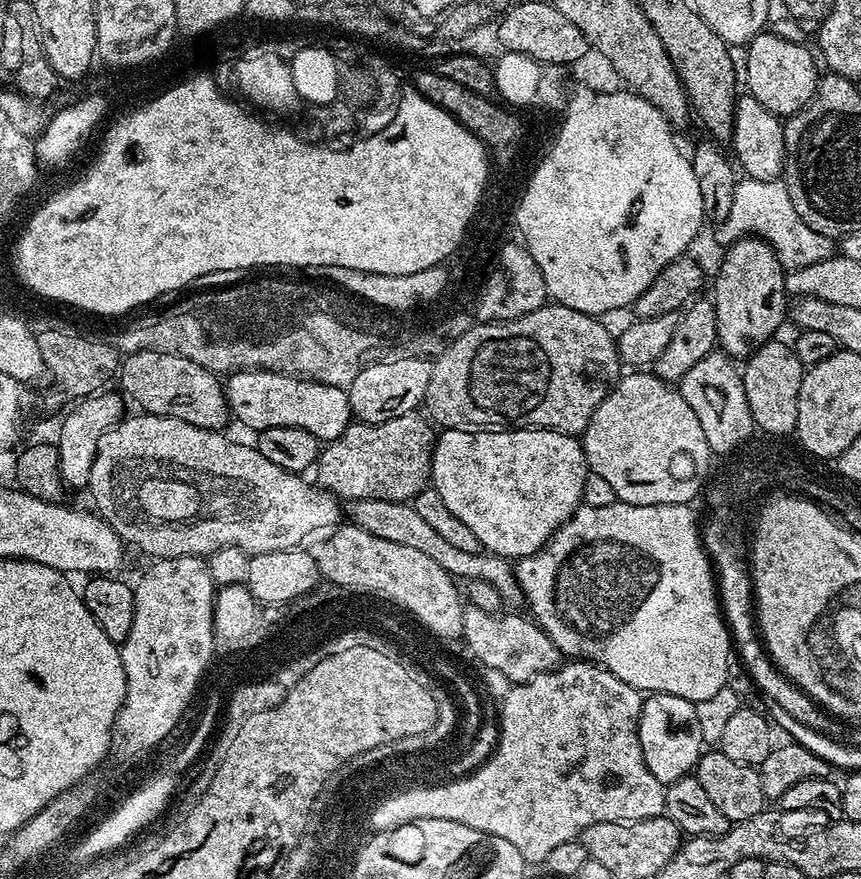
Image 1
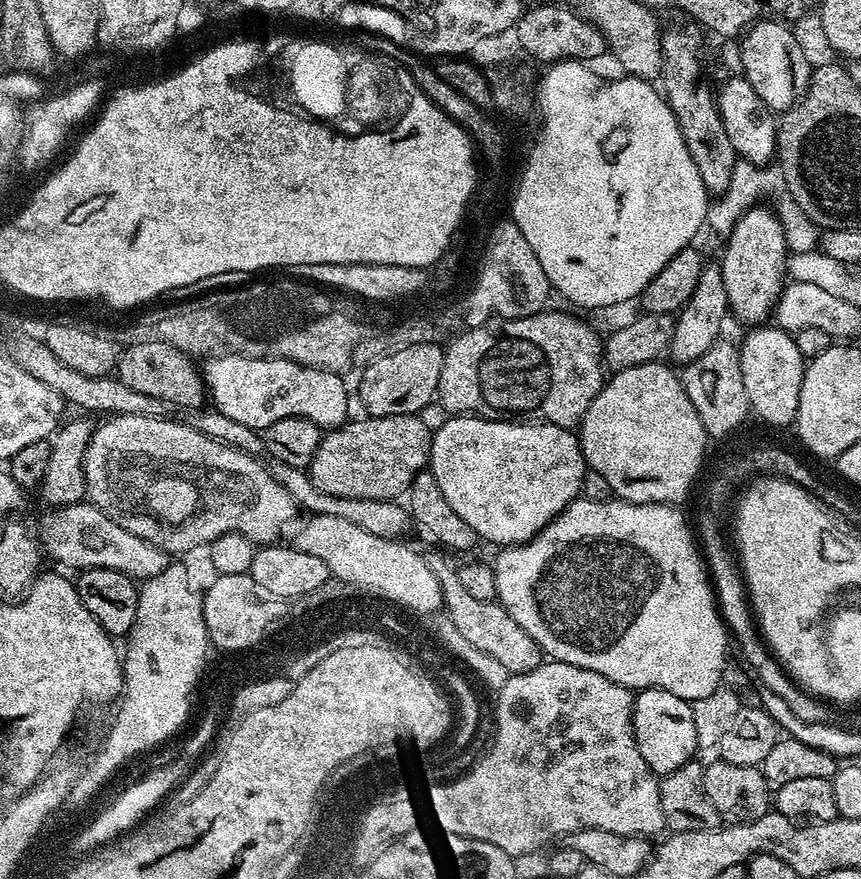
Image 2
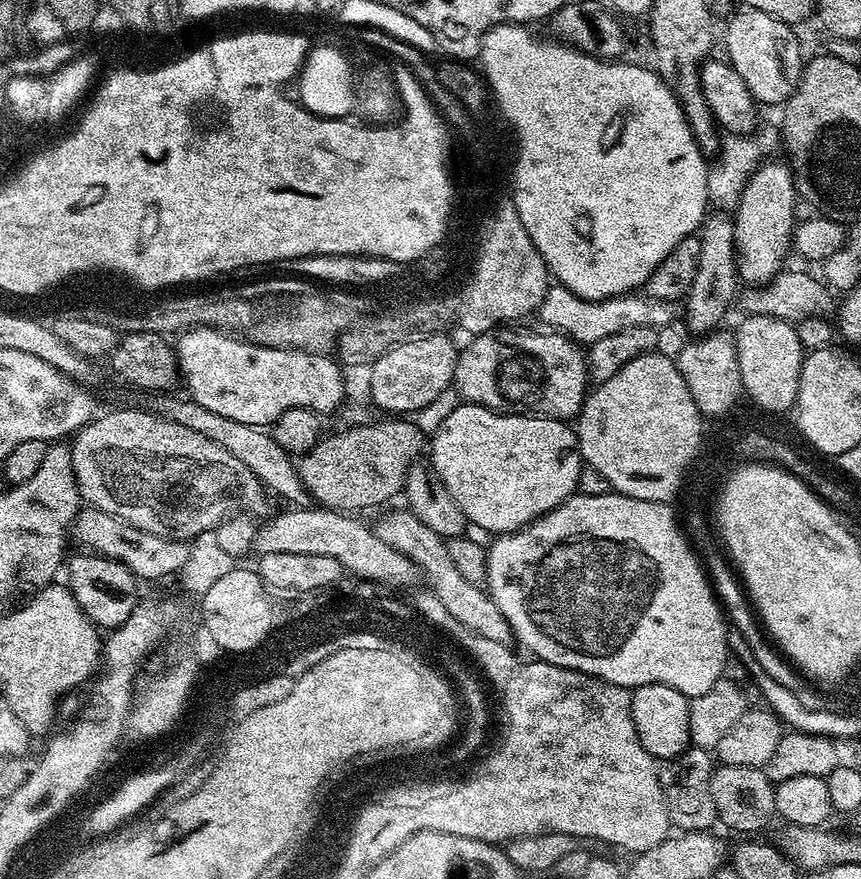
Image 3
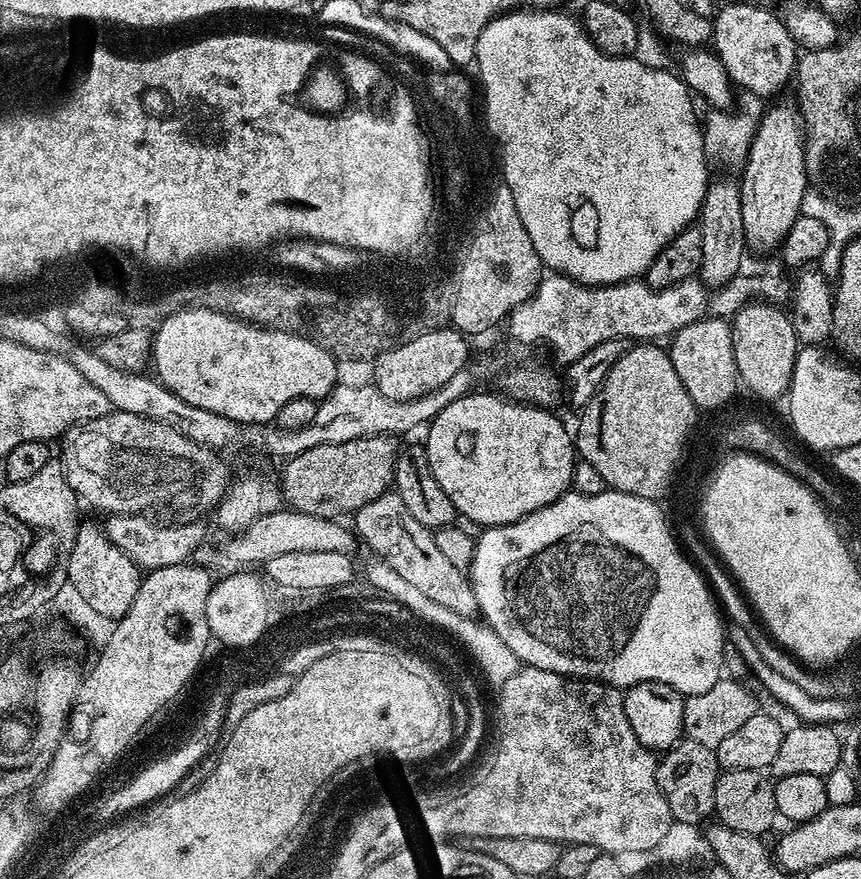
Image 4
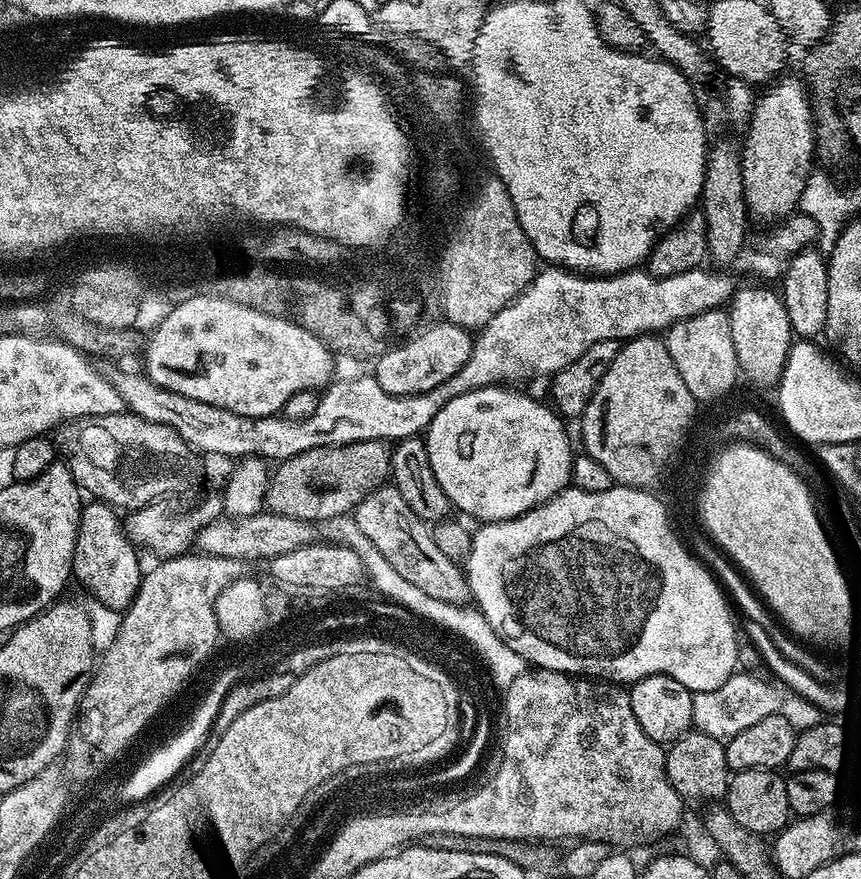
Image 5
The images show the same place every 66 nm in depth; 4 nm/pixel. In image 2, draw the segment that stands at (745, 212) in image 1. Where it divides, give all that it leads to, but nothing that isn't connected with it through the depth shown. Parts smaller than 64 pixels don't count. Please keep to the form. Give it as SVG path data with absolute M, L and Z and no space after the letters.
M739 159L731 174L730 185L721 196L715 197L708 205L707 227L712 228L721 236L727 236L732 232L733 226L740 220L744 210L755 207L765 194L779 194L774 203L774 211L783 226L783 236L787 240L788 249L792 252L813 251L819 241L819 231L813 221L805 214L800 206L793 200L793 196L786 190L783 172L774 164L761 166L750 163L748 160Z

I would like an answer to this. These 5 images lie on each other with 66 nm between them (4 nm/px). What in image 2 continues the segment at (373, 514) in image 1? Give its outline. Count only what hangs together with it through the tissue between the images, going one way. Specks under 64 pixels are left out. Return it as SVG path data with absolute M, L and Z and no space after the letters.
M282 463L275 465L274 475L277 482L292 495L296 504L303 511L305 508L305 513L313 516L343 518L346 522L354 522L354 526L359 526L361 530L367 530L369 534L378 534L378 538L386 538L387 540L400 540L411 528L414 528L411 511L403 503L395 500L375 501L367 498L332 497L315 485L305 469Z

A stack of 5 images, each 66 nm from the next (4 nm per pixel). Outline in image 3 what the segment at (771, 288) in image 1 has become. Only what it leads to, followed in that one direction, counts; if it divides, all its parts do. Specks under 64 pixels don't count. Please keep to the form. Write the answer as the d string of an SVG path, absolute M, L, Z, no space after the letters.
M764 162L756 169L756 172L749 178L745 185L745 190L740 196L734 209L734 219L732 225L734 226L734 242L736 243L736 275L745 285L763 285L768 283L772 277L778 275L785 267L784 259L790 256L790 249L792 246L792 233L798 223L798 215L796 216L796 204L798 205L798 193L796 191L796 177L793 169L787 163L770 164L774 162Z

